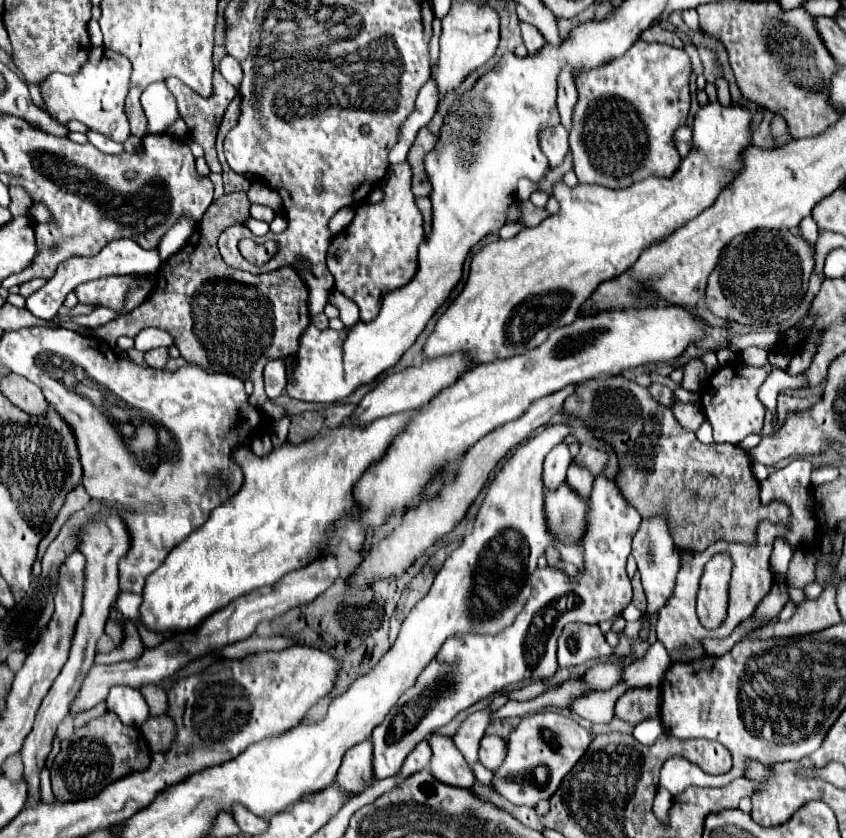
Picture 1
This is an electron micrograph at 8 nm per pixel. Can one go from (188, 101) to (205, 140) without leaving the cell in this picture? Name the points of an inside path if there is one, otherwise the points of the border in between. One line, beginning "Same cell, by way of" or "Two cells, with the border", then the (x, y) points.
Same cell, by way of (199, 120)

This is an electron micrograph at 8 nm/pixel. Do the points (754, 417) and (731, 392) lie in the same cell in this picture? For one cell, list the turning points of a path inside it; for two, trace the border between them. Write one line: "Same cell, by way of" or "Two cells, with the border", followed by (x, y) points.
Same cell, by way of (737, 410)

